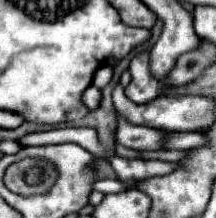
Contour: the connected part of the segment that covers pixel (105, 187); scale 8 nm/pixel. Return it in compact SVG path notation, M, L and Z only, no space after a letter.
M101 179L95 183L95 191L103 191L103 193L121 193L129 189L129 185L125 185L119 179Z

